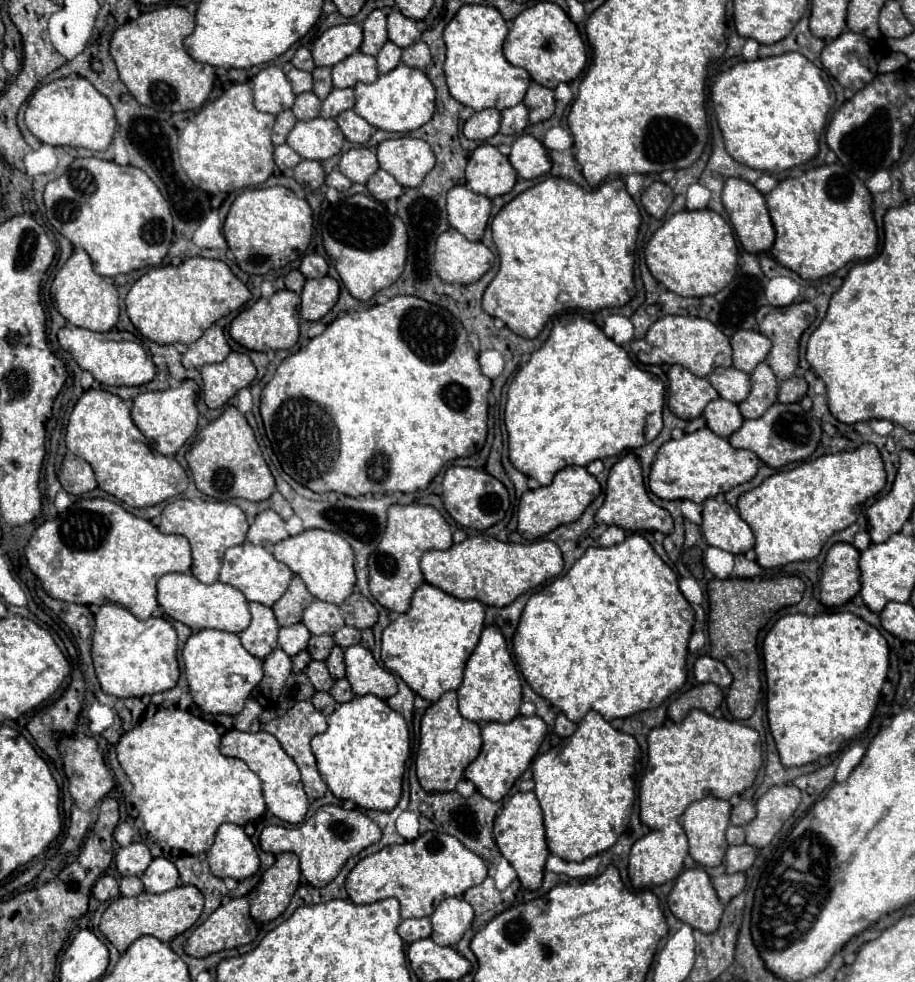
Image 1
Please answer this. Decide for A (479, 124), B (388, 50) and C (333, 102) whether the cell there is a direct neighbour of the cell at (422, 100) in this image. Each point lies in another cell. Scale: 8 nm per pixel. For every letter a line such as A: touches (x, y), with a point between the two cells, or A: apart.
A: apart
B: touches (390, 70)
C: touches (354, 97)

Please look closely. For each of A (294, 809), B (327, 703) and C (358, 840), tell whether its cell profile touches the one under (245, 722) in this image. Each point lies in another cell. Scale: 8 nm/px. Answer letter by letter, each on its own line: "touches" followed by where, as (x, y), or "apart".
A: touches (246, 731)
B: apart
C: apart

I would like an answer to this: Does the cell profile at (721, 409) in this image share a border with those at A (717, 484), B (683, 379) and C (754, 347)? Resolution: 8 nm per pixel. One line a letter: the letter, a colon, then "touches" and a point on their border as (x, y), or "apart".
A: touches (715, 432)
B: touches (707, 404)
C: apart

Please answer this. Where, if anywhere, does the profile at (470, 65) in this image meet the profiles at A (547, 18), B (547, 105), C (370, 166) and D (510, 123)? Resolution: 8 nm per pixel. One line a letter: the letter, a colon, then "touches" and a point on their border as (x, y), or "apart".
A: touches (511, 62)
B: touches (527, 91)
C: apart
D: touches (512, 106)

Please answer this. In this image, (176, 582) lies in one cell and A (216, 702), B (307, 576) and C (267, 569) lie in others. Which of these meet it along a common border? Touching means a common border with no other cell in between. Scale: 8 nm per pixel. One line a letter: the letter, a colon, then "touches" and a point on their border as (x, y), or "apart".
A: touches (217, 630)
B: apart
C: touches (235, 588)

